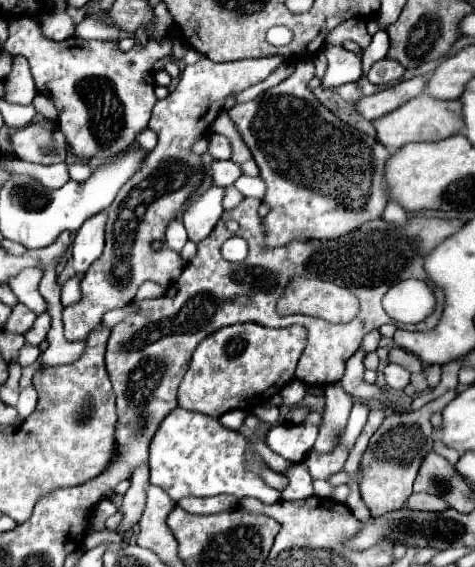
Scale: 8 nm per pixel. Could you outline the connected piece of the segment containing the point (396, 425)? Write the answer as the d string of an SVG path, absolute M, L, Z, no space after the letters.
M456 389L444 393L442 397L426 403L418 411L408 411L408 413L394 413L384 419L380 429L372 435L370 447L362 457L362 483L360 483L360 493L364 503L368 505L370 513L378 517L378 513L388 513L402 509L406 499L412 493L412 483L418 475L420 463L424 455L432 449L432 423L430 417L436 411L442 411L454 397L458 395Z

